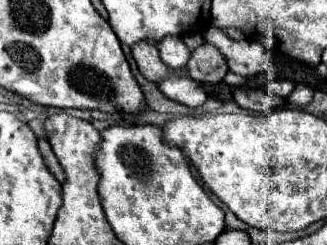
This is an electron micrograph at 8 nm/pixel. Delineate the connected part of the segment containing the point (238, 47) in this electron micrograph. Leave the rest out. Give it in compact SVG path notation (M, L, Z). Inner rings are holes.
M209 27L205 31L205 39L209 43L217 45L217 49L221 49L221 53L227 59L229 69L237 75L251 77L251 75L259 75L269 69L267 51L263 49L263 45L259 45L255 41L247 41L247 39L233 41L217 27Z

